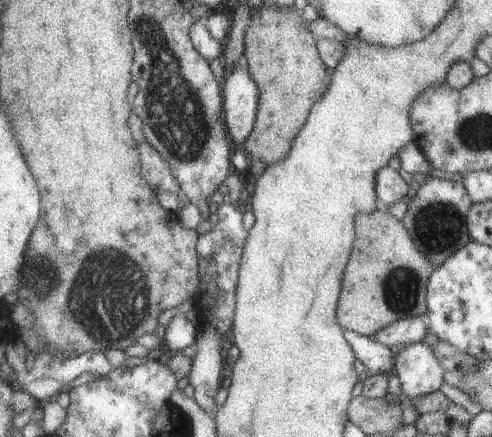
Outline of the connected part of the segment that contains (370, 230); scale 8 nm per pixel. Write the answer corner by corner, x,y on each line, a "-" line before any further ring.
381,209
359,213
356,218
354,251
346,266
342,294
338,302
338,321
345,329
374,338
386,326
406,318
426,316
428,286
436,266
417,247
402,220

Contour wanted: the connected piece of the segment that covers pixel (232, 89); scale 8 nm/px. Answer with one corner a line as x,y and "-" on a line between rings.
247,55
223,79
227,132
238,148
251,136
258,115
260,88
247,66

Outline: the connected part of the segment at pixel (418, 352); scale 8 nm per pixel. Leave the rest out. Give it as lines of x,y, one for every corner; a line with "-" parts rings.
422,341
410,344
396,356
394,373
401,382
401,392
411,400
441,391
446,371
432,346

